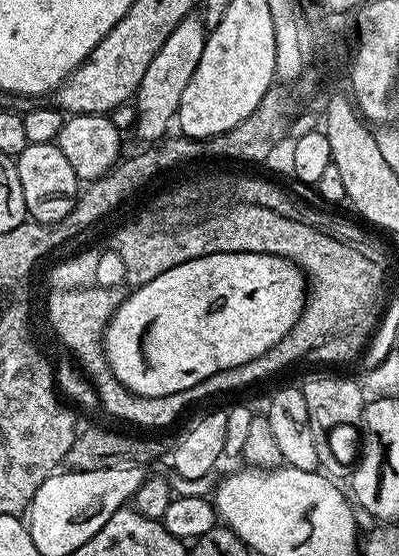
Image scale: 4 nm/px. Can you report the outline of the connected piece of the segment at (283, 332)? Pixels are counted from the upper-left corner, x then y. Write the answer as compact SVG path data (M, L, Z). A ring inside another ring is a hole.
M241 252L241 253L213 253L212 256L197 257L196 260L185 261L184 264L177 265L167 272L161 273L140 287L134 288L128 294L128 299L118 304L111 319L108 321L107 330L104 333L103 345L104 353L107 355L107 365L111 367L112 373L121 385L132 391L133 394L144 395L145 397L161 398L167 394L181 393L191 386L205 381L215 373L222 370L233 369L235 366L245 365L257 357L261 357L269 349L273 349L279 342L300 326L305 314L303 306L307 303L307 287L309 280L302 268L298 267L293 261L285 257L277 257L269 253Z

